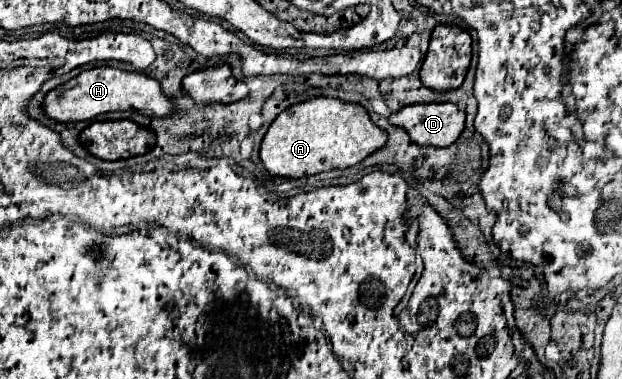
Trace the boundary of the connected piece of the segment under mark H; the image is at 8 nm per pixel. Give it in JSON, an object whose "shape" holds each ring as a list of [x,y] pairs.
{"shape":[[[94,67],[46,93],[42,103],[44,115],[58,123],[76,123],[110,111],[136,111],[144,117],[164,117],[172,113],[170,99],[162,93],[158,81],[144,73],[128,73],[112,67]]]}

